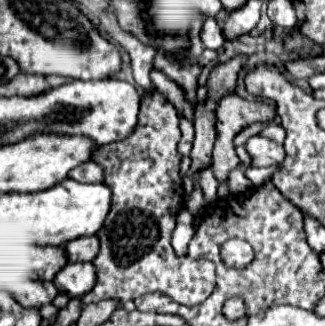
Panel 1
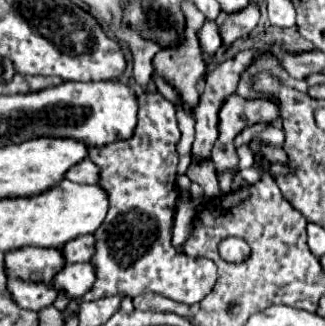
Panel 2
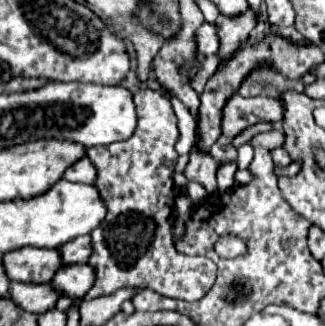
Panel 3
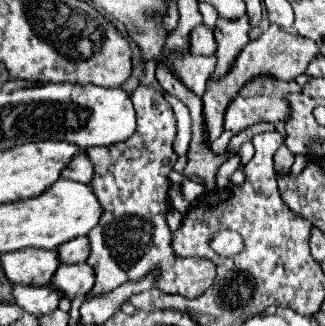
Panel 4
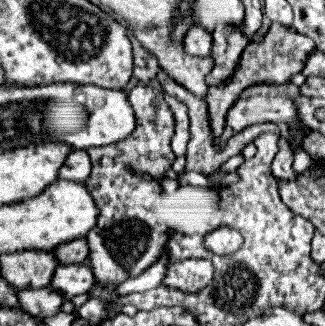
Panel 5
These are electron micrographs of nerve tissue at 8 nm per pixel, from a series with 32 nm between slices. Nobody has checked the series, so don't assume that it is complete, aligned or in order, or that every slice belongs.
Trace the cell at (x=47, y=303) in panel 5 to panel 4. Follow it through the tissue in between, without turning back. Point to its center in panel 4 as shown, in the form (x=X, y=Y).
(x=35, y=300)

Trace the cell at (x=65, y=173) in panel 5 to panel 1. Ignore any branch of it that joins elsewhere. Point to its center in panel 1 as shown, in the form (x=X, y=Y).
(x=88, y=173)

